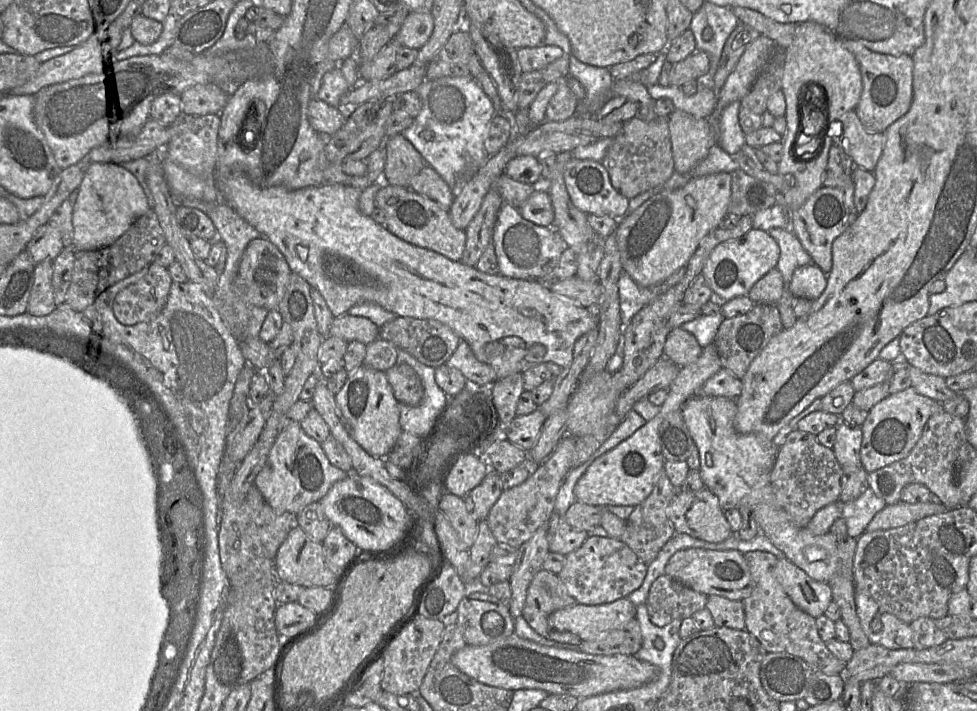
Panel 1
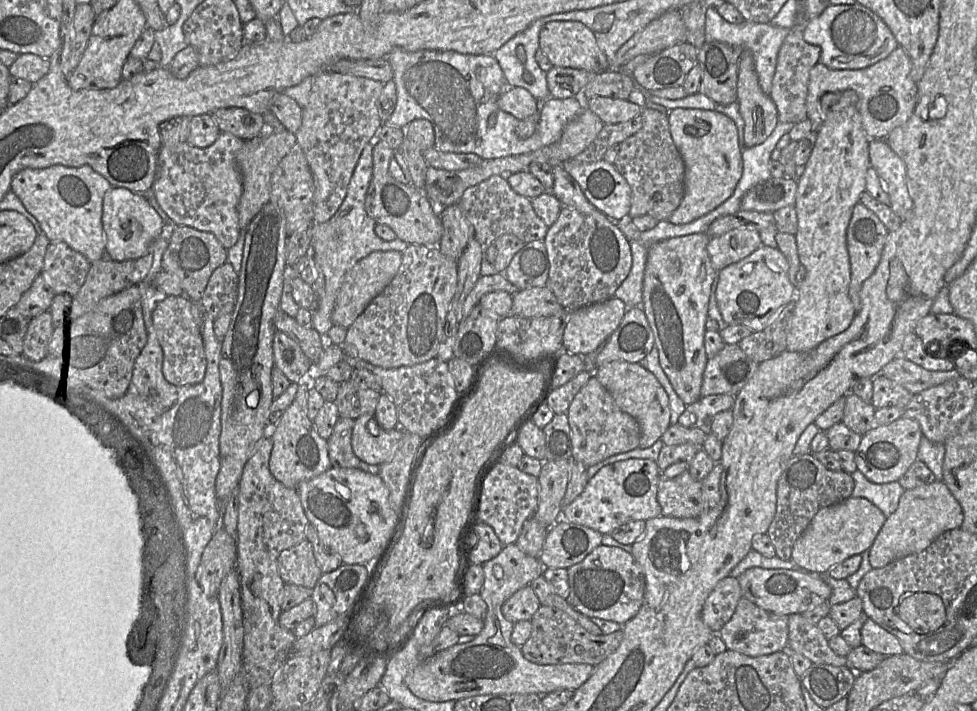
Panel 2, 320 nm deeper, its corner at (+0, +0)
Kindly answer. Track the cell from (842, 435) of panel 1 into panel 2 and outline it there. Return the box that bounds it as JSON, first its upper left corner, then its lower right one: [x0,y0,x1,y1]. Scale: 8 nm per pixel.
[842,392,876,435]

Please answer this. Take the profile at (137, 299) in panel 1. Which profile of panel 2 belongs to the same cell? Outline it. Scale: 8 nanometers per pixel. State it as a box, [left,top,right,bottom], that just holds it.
[152,295,207,386]

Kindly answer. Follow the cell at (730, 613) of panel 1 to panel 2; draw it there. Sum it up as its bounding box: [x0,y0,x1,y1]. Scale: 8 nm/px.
[719,598,788,657]

